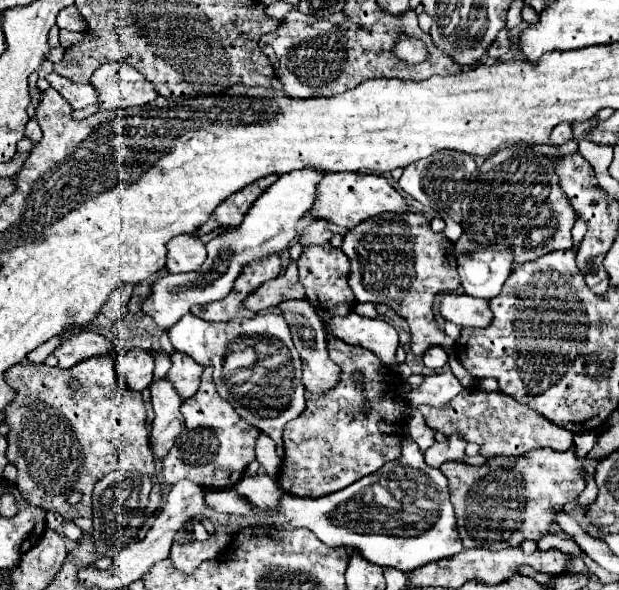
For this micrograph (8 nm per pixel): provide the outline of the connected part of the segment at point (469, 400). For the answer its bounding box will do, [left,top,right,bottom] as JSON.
[421,388,573,458]

